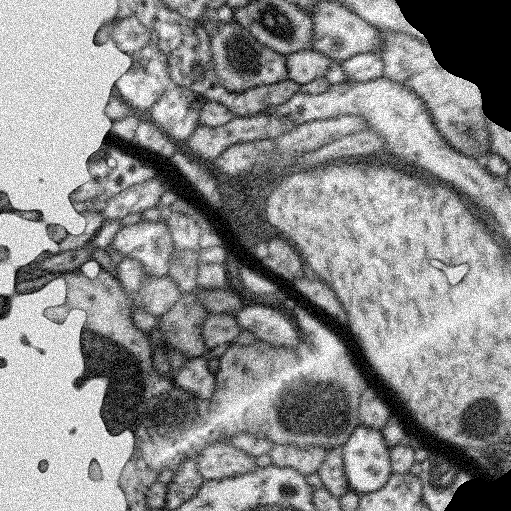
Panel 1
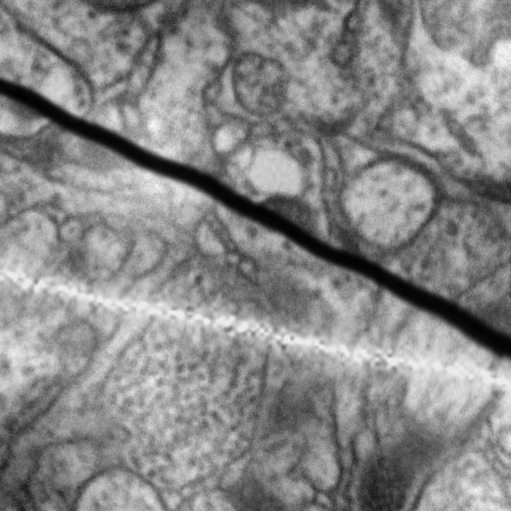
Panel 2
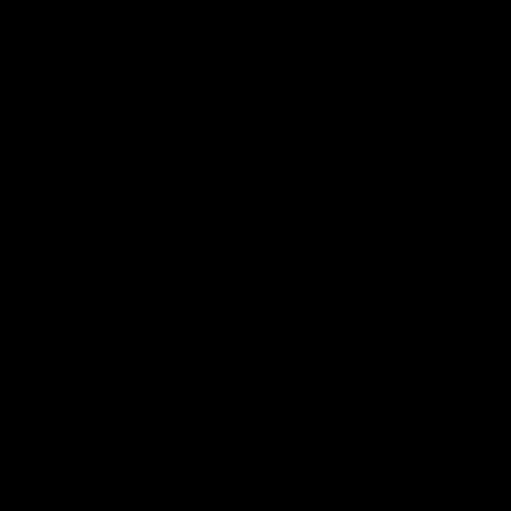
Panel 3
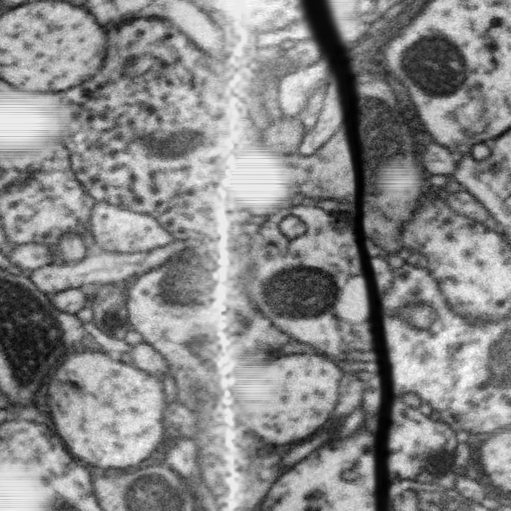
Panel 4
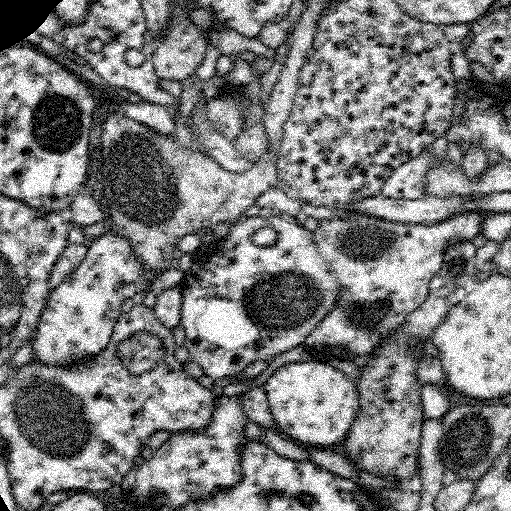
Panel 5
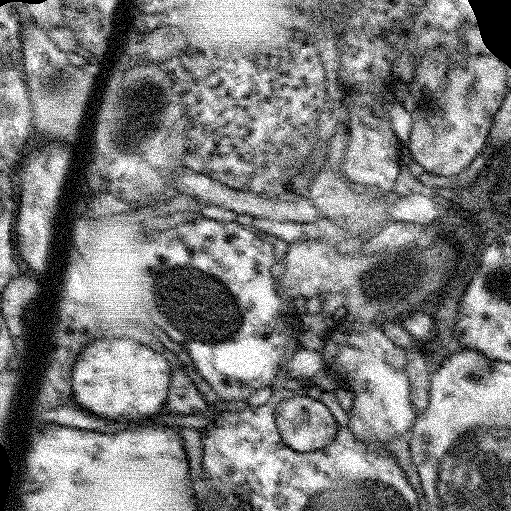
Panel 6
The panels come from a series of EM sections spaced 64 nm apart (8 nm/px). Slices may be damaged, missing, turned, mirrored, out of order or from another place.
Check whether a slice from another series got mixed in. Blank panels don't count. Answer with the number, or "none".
1

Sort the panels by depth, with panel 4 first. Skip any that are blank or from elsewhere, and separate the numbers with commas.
4, 5, 2, 6

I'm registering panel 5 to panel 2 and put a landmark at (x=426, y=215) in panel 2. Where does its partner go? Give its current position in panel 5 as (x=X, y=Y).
(x=343, y=430)

